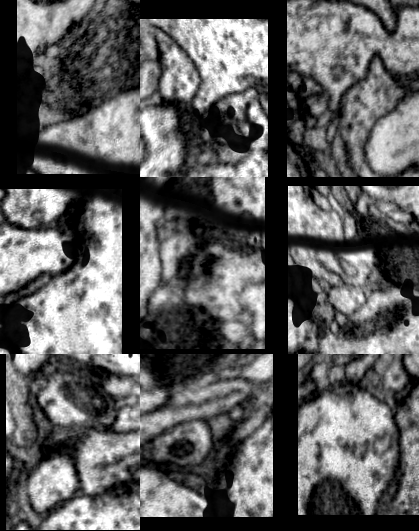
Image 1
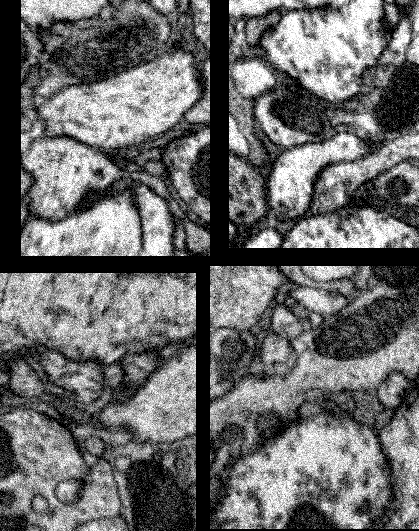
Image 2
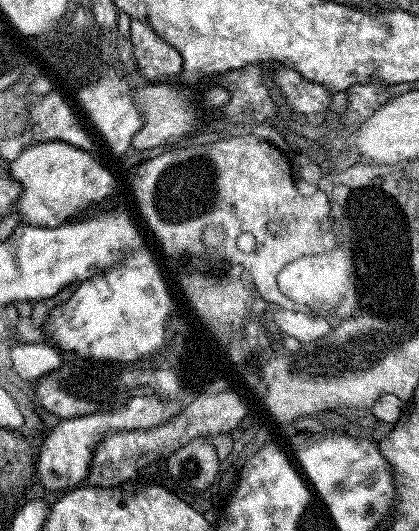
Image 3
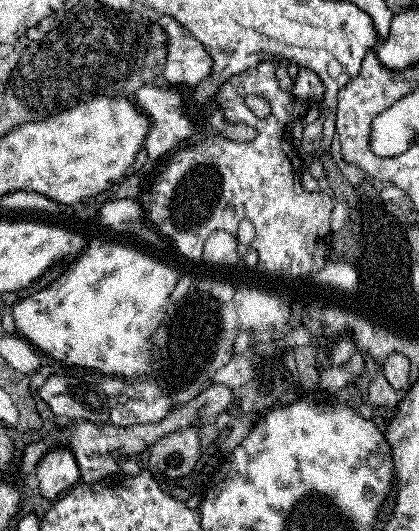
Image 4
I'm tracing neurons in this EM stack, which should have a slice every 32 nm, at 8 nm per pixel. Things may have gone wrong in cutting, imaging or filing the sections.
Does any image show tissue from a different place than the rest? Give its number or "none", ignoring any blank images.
none

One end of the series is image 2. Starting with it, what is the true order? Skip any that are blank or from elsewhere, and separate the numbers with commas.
2, 3, 1, 4

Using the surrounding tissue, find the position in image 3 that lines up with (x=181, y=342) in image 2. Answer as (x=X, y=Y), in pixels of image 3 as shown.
(x=405, y=85)

